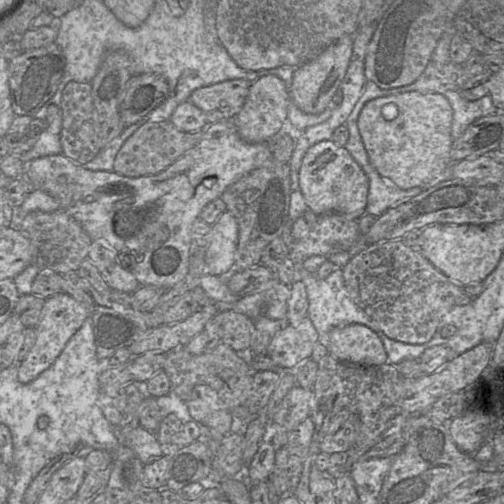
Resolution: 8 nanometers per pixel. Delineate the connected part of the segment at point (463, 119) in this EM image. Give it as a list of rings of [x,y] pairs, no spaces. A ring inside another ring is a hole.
[[[446,86],[445,97],[453,110],[451,135],[453,140],[459,138],[466,128],[475,120],[489,116],[500,111],[490,94],[478,100],[465,99],[459,90],[452,90]]]

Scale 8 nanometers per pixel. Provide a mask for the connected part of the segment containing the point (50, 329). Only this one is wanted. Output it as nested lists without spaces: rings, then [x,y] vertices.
[[[60,292],[45,299],[39,321],[35,326],[35,343],[26,357],[17,364],[18,381],[22,384],[30,383],[48,369],[87,317],[88,312],[86,308],[64,292]]]

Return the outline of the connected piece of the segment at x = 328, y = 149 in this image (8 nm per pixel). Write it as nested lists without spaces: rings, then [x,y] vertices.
[[[332,139],[320,141],[307,150],[299,184],[309,209],[317,216],[337,212],[358,220],[366,213],[368,178],[348,150]]]

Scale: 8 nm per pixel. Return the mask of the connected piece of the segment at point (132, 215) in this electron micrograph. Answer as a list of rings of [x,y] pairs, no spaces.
[[[233,120],[209,124],[201,140],[163,171],[141,177],[127,177],[115,171],[92,171],[77,164],[64,154],[36,158],[25,168],[24,175],[35,189],[42,190],[58,201],[60,208],[77,220],[92,240],[100,240],[116,252],[128,252],[132,265],[127,267],[140,286],[168,290],[188,279],[193,252],[191,227],[203,208],[221,197],[234,181],[271,158],[269,142],[250,143],[238,134]]]

